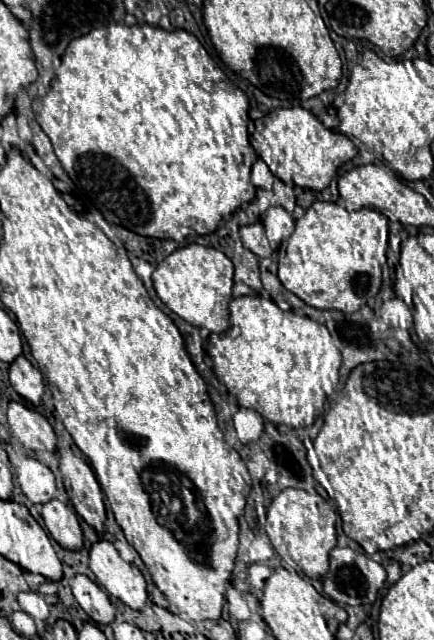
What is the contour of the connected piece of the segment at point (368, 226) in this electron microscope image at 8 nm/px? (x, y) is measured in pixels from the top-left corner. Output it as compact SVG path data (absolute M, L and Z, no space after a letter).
M315 201L305 215L295 221L295 231L287 241L287 255L279 259L279 279L283 287L315 309L337 309L343 313L359 311L381 289L381 265L377 261L379 245L387 247L389 223L375 209L347 211L337 203Z

